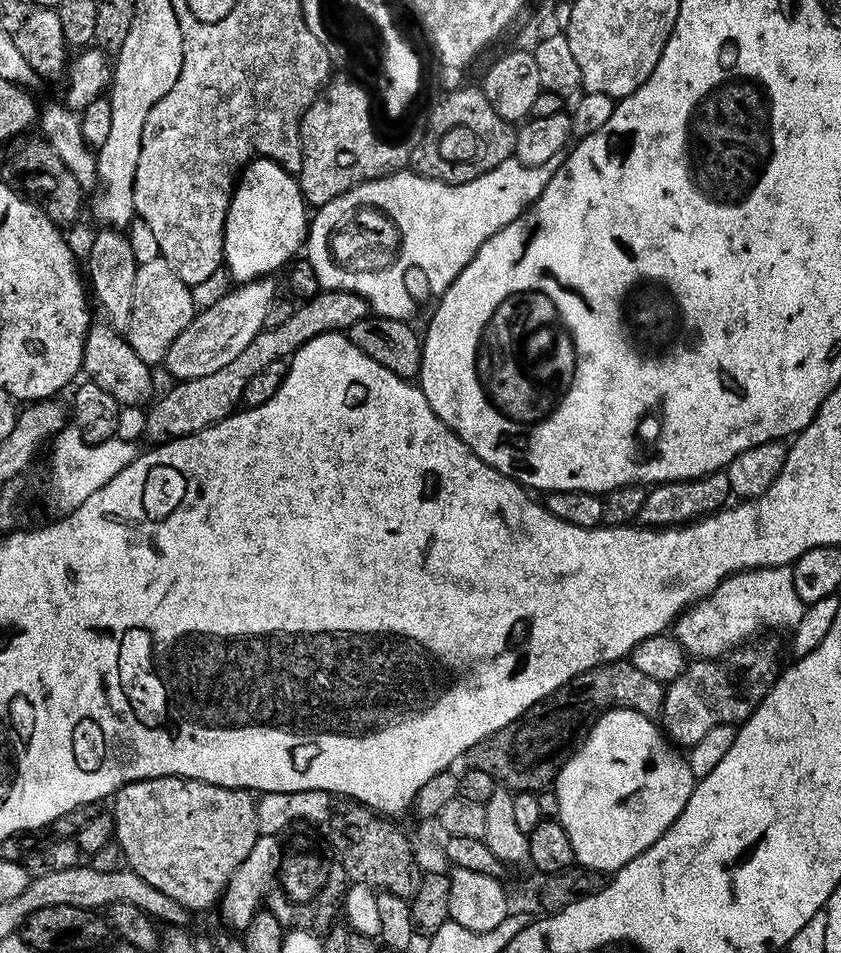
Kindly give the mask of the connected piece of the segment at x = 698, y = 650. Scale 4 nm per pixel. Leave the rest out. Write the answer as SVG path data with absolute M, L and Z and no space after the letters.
M759 568L756 572L741 572L739 576L731 576L714 590L712 595L701 600L699 604L688 609L674 625L674 635L689 657L701 660L719 660L747 645L763 628L788 628L794 630L798 622L802 622L805 605L798 598L798 590L794 587L792 568Z

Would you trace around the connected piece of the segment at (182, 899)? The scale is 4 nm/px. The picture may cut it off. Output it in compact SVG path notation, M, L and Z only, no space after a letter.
M180 776L127 784L114 797L115 843L125 851L129 869L150 882L154 890L162 890L166 898L174 898L178 906L192 914L215 909L224 899L230 878L250 858L250 850L261 838L257 803L257 797L245 789L223 788L201 780L183 780Z

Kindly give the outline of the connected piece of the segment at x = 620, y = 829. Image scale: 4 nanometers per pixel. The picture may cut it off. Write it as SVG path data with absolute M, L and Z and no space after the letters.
M614 708L597 720L584 745L564 763L556 779L554 790L558 794L560 824L570 834L574 845L576 864L595 872L615 874L621 872L634 858L638 858L654 842L658 842L686 810L698 783L687 759L670 743L667 735L656 728L649 717L634 710Z

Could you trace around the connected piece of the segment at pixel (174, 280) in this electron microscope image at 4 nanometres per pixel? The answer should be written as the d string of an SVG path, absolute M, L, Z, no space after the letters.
M163 258L139 265L134 291L134 308L126 331L130 346L142 362L163 365L170 346L186 331L198 315L193 289L188 287Z

